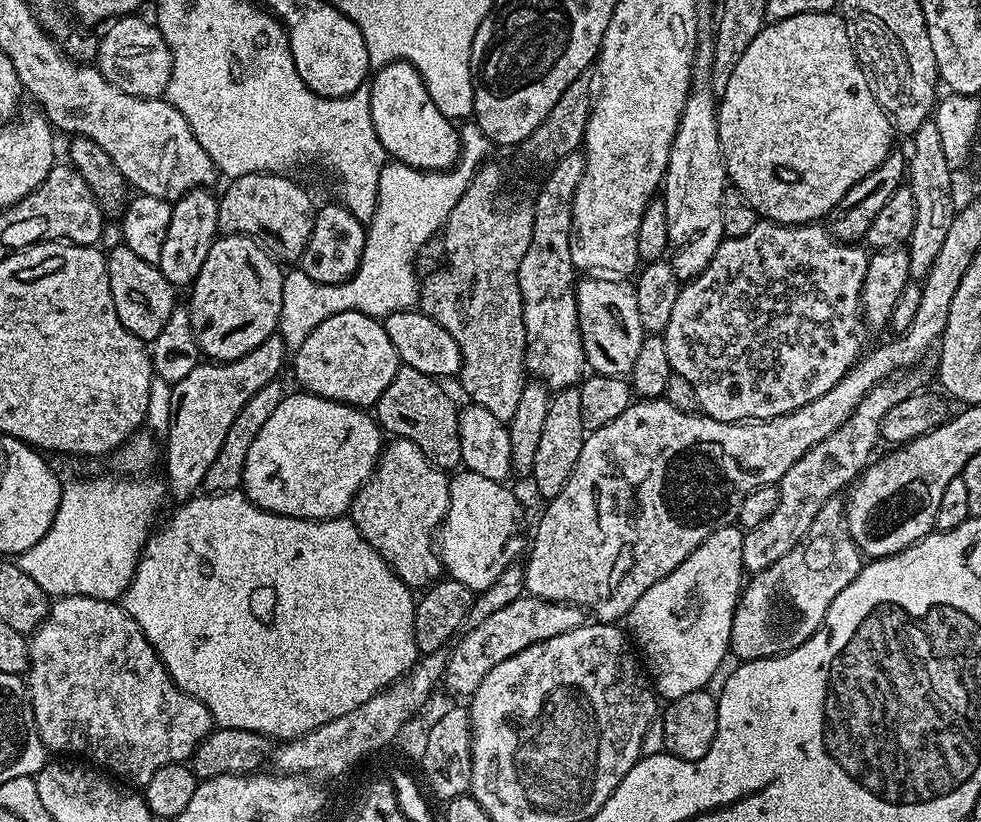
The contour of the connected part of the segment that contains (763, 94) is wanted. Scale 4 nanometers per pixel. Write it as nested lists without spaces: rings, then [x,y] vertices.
[[[835,11],[822,14],[794,14],[794,18],[786,18],[777,24],[765,23],[758,38],[754,38],[746,54],[742,54],[734,74],[730,74],[730,82],[726,82],[718,96],[716,109],[718,138],[731,187],[738,189],[748,199],[750,206],[754,206],[756,213],[773,224],[810,224],[823,221],[832,209],[840,205],[842,198],[846,198],[846,190],[850,190],[859,180],[866,178],[866,174],[874,171],[882,163],[882,158],[886,158],[894,148],[892,121],[876,100],[876,94],[872,91],[872,81],[866,69],[860,64],[860,59],[856,57],[854,40],[845,17],[836,15]]]

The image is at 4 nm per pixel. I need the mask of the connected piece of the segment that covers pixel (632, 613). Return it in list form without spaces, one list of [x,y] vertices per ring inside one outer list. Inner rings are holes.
[[[729,526],[714,530],[710,538],[702,541],[676,569],[666,574],[666,578],[654,582],[654,586],[650,586],[650,590],[646,590],[646,594],[642,594],[642,598],[638,598],[638,602],[634,602],[634,606],[628,611],[627,635],[638,649],[655,691],[663,699],[665,696],[665,701],[671,702],[682,698],[682,694],[694,694],[707,689],[712,675],[719,670],[724,655],[729,655],[732,619],[746,580],[746,569],[742,562],[743,541],[744,532],[739,527]]]

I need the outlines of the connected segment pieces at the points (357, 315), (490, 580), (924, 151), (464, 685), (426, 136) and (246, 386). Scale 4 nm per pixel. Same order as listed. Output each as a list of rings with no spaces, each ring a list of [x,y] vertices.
[[[343,312],[342,314],[334,314],[334,318],[326,318],[326,322],[322,322],[310,334],[310,338],[306,338],[306,342],[302,342],[300,349],[294,354],[296,360],[296,380],[301,389],[312,393],[313,396],[321,396],[327,400],[337,400],[340,404],[351,404],[354,408],[371,409],[382,394],[382,390],[386,390],[386,386],[390,386],[390,382],[394,378],[394,374],[401,368],[400,356],[394,350],[394,342],[390,342],[390,338],[386,334],[383,323],[375,316],[367,316],[361,312]]]
[[[467,470],[457,471],[448,482],[448,509],[438,529],[440,563],[451,579],[462,582],[474,594],[493,586],[504,570],[521,559],[526,548],[524,512],[508,486]]]
[[[932,118],[918,126],[918,130],[910,137],[912,156],[907,157],[908,170],[906,187],[914,194],[914,230],[906,245],[910,258],[910,274],[912,280],[922,282],[930,274],[930,266],[934,266],[934,258],[942,251],[946,233],[954,223],[958,211],[958,203],[952,197],[952,178],[954,172],[947,165],[946,153],[942,148],[938,126]]]
[[[523,594],[502,610],[495,611],[484,622],[469,627],[459,637],[460,642],[456,649],[451,649],[448,657],[443,687],[448,687],[450,691],[457,692],[464,698],[471,697],[478,690],[482,678],[486,678],[486,674],[490,674],[494,666],[526,650],[526,646],[534,646],[546,638],[554,638],[566,630],[579,628],[585,620],[585,613],[571,604],[553,604],[551,600],[540,600],[537,596]]]
[[[398,60],[377,69],[369,88],[371,121],[391,159],[424,171],[447,171],[455,165],[460,156],[459,129],[435,106],[412,64]]]
[[[273,334],[262,342],[262,346],[250,350],[250,354],[237,360],[202,362],[197,368],[190,370],[190,374],[186,374],[186,378],[182,378],[182,382],[171,385],[170,410],[172,417],[166,433],[168,445],[165,448],[163,445],[162,448],[162,468],[164,464],[164,472],[168,475],[168,488],[172,491],[176,502],[190,500],[201,491],[206,478],[206,470],[210,470],[211,464],[214,463],[214,457],[218,454],[218,449],[222,447],[222,442],[225,440],[234,418],[238,418],[238,410],[242,410],[242,406],[246,406],[246,402],[250,402],[250,398],[254,394],[258,394],[258,390],[262,390],[262,386],[266,386],[281,375],[279,372],[284,368],[284,356],[288,355],[289,351],[284,345],[284,339],[279,334]]]

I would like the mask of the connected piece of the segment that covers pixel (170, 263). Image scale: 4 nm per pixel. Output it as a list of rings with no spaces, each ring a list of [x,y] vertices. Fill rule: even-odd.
[[[195,188],[172,204],[170,230],[166,230],[166,242],[162,242],[162,258],[158,267],[174,286],[191,285],[198,270],[202,270],[202,262],[206,262],[206,254],[210,254],[210,246],[218,238],[220,201],[210,193],[208,188]]]

